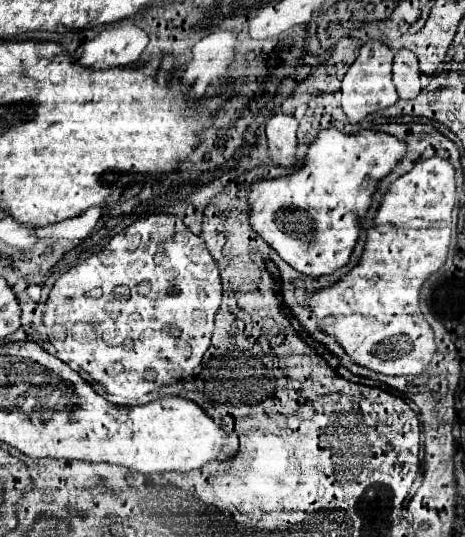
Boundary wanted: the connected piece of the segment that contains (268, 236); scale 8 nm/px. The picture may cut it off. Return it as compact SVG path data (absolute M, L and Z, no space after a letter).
M335 128L321 130L315 142L309 146L301 170L277 180L259 180L251 186L251 226L287 264L305 276L321 278L325 274L333 274L335 270L347 266L349 256L359 240L361 228L357 226L361 224L361 218L367 216L379 182L393 172L393 168L403 160L405 152L405 140L385 132L359 130L355 134L343 134Z

